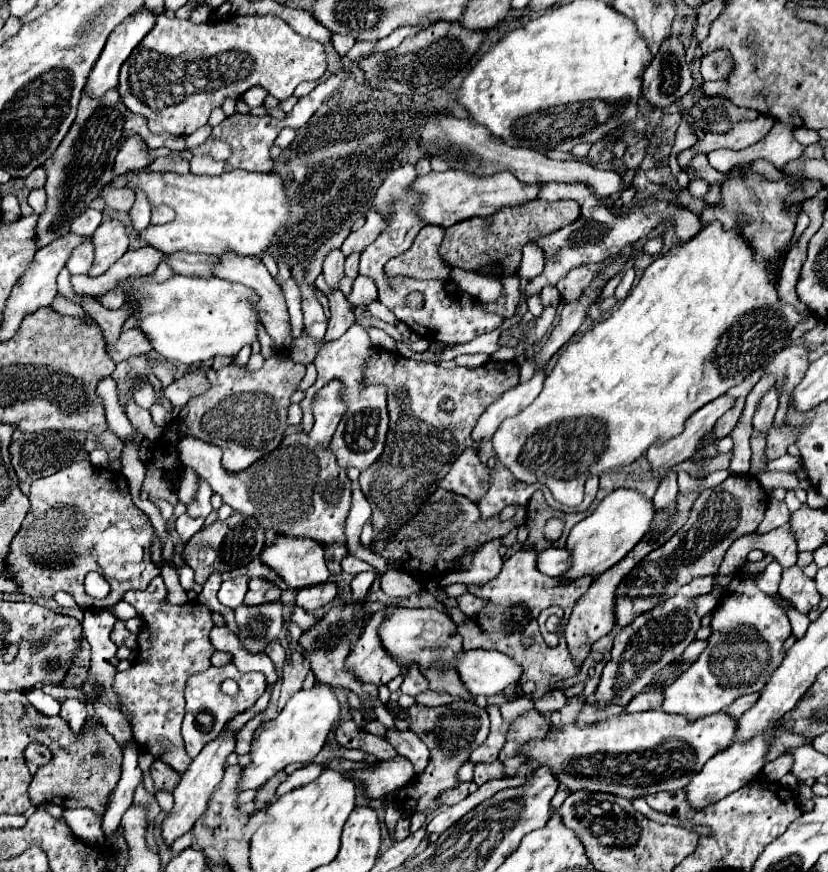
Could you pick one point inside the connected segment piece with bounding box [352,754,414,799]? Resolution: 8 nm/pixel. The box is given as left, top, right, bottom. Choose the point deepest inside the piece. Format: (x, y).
(387, 776)

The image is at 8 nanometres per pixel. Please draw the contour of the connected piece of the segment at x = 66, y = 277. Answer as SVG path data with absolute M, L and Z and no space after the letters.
M66 267L60 272L57 278L57 288L60 294L81 306L81 301L70 283L70 272Z

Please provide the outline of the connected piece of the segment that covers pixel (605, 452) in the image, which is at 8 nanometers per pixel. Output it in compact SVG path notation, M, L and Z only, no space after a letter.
M718 221L710 223L708 227L704 227L692 241L688 241L688 243L684 243L680 247L674 247L670 253L666 253L660 259L656 259L646 269L644 277L640 279L640 283L632 291L634 293L630 293L612 311L612 315L606 321L596 323L578 341L574 341L574 343L570 343L570 345L566 345L562 349L562 353L560 353L560 357L556 361L556 367L548 373L548 377L544 381L542 393L528 407L524 407L518 415L508 417L506 421L502 421L502 425L498 427L498 431L492 437L496 457L504 463L504 467L508 467L512 471L512 475L516 479L520 479L522 483L542 483L542 485L546 485L552 491L554 499L564 503L564 505L580 505L582 503L584 483L586 483L586 479L590 475L602 475L606 471L630 465L640 455L644 455L646 449L652 443L660 443L660 441L676 437L684 429L684 421L686 421L686 417L690 417L694 413L694 409L700 409L708 401L724 395L730 387L738 385L744 377L748 377L748 371L752 373L760 365L764 365L766 349L768 349L768 361L770 361L778 349L782 349L782 347L786 347L790 343L792 327L802 321L800 313L792 305L788 307L786 303L782 303L778 299L776 281L770 281L770 277L768 277L768 263L754 261L752 259L752 249L738 235L738 229L724 231L724 227Z

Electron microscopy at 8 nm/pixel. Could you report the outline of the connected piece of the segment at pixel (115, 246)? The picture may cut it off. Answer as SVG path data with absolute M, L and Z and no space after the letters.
M118 219L104 221L92 235L92 243L94 243L94 261L88 275L98 277L128 251L126 225Z

